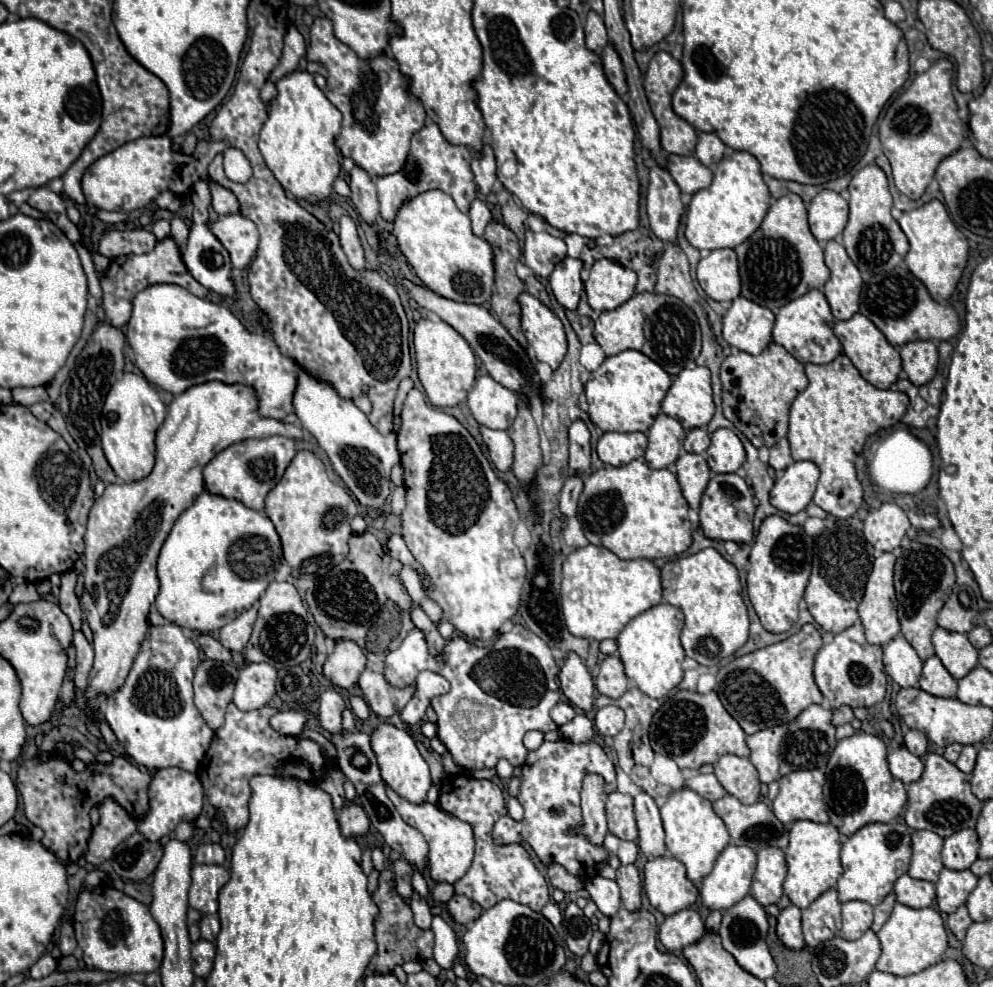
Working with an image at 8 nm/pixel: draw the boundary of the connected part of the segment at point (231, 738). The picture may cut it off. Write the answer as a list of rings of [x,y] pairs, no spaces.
[[[229,704],[225,724],[215,732],[215,738],[199,766],[199,780],[203,784],[205,796],[223,814],[229,832],[237,832],[247,826],[251,800],[249,780],[253,776],[293,776],[307,784],[319,784],[325,778],[327,768],[333,766],[317,742],[275,732],[269,724],[269,718],[277,712],[279,710],[271,706],[263,706],[255,712],[241,712],[235,708],[235,704]]]

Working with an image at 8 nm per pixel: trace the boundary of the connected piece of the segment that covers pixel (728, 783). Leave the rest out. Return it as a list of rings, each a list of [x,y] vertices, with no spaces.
[[[733,754],[721,756],[715,764],[715,776],[721,786],[743,804],[755,804],[759,800],[761,782],[749,758],[739,758]]]

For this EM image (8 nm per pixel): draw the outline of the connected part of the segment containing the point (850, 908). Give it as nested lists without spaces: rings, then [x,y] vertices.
[[[859,900],[845,902],[843,926],[839,930],[839,936],[845,940],[857,940],[859,936],[863,936],[865,930],[871,928],[871,920],[873,920],[873,906]]]

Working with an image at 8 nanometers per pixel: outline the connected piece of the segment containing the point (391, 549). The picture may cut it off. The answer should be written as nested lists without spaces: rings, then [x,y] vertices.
[[[391,534],[391,536],[387,538],[387,552],[389,552],[395,560],[413,566],[413,568],[417,570],[417,574],[423,578],[423,568],[419,568],[419,564],[415,564],[411,552],[407,550],[407,546],[405,546],[405,542],[403,542],[403,538],[401,538],[399,534]]]

